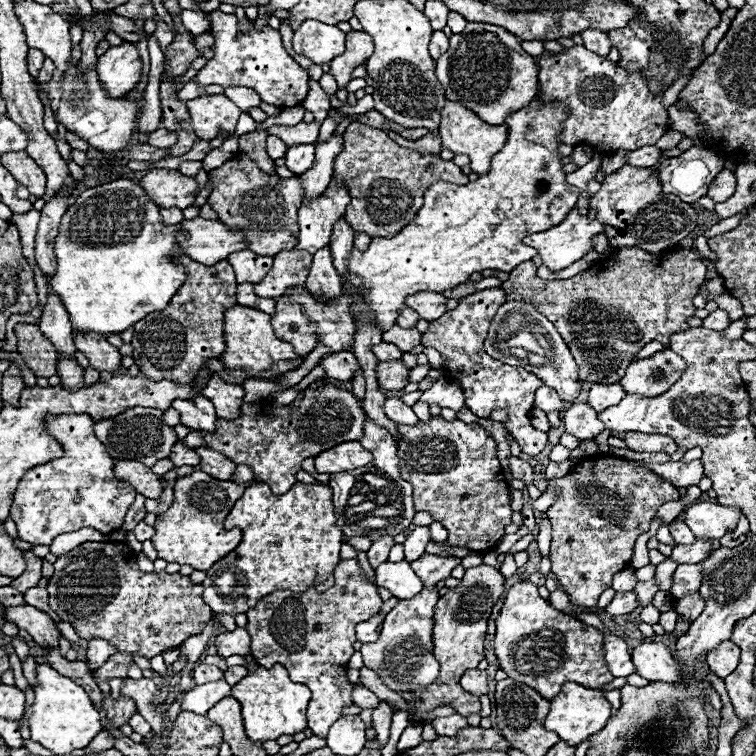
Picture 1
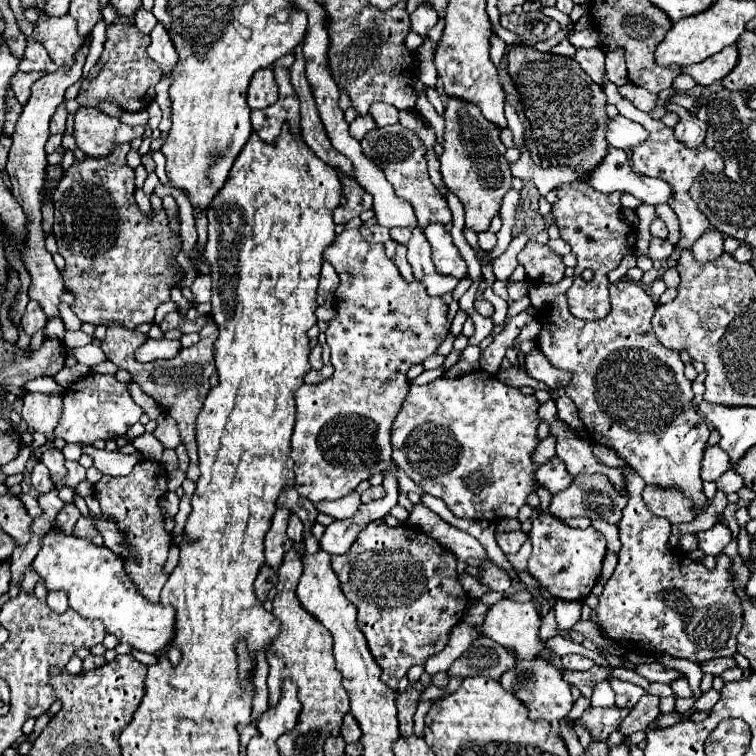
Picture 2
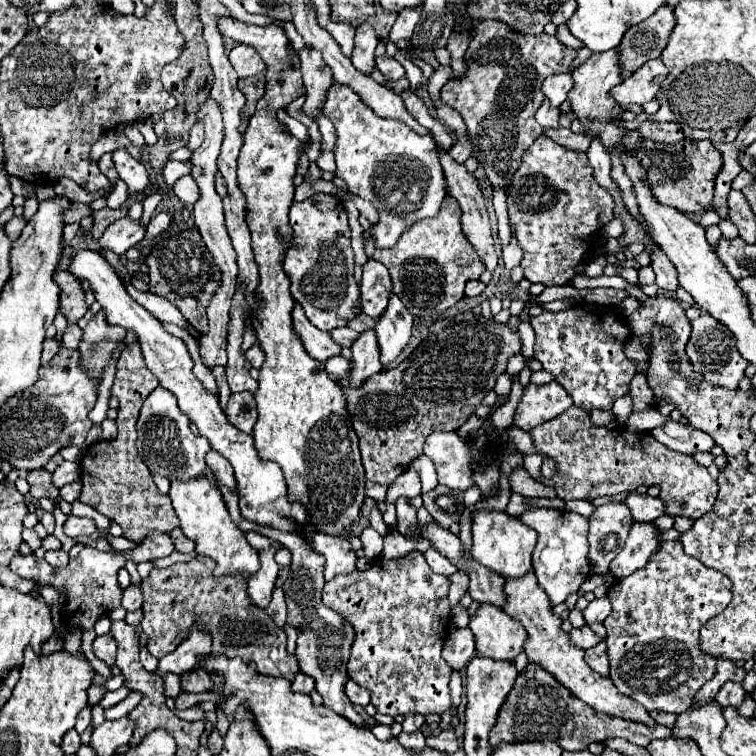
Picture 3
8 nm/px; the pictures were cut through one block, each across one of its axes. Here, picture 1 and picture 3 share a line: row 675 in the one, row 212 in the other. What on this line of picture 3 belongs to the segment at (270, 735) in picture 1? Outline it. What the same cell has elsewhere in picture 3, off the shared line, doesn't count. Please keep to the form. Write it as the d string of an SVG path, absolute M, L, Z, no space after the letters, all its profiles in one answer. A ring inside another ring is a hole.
M220 16L218 30L226 38L250 44L266 62L266 94L258 100L256 112L250 118L238 158L238 184L248 202L246 222L252 234L252 250L260 272L256 292L264 300L264 306L252 312L258 344L266 352L258 378L260 388L254 396L258 406L258 422L252 432L254 446L262 460L280 464L288 484L290 502L302 502L306 494L308 524L300 526L298 534L308 536L314 532L326 532L334 536L348 536L350 532L352 540L352 526L360 518L360 508L366 498L366 472L360 458L358 436L348 420L340 386L330 380L322 362L312 360L304 352L304 346L292 330L290 312L294 308L294 298L290 294L290 280L282 270L286 244L292 238L292 228L288 226L288 210L294 198L292 178L296 174L298 152L304 150L306 144L282 132L276 110L286 108L292 100L304 94L300 62L288 56L286 32L276 24L254 26L240 22L234 16Z

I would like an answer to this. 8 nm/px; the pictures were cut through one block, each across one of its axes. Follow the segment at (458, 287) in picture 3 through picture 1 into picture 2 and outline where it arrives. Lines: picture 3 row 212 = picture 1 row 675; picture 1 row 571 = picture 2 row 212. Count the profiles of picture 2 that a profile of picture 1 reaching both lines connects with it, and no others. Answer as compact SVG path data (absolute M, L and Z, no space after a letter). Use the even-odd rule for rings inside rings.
M448 98L444 120L444 152L440 156L444 184L464 204L466 226L474 232L484 232L492 218L500 212L500 200L512 188L512 174L508 172L508 162L502 156L506 146L500 142L500 128L486 120L474 102L460 98Z

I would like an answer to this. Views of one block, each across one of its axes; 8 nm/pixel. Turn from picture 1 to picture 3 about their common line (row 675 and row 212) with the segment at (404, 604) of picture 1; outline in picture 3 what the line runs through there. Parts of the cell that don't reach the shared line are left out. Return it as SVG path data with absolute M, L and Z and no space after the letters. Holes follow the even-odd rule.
M336 84L328 94L324 114L336 128L336 174L346 182L352 194L368 200L380 214L378 224L372 226L376 248L392 248L400 234L414 222L438 214L446 198L446 180L436 144L430 136L418 136L404 122L376 118L360 96L342 84Z

